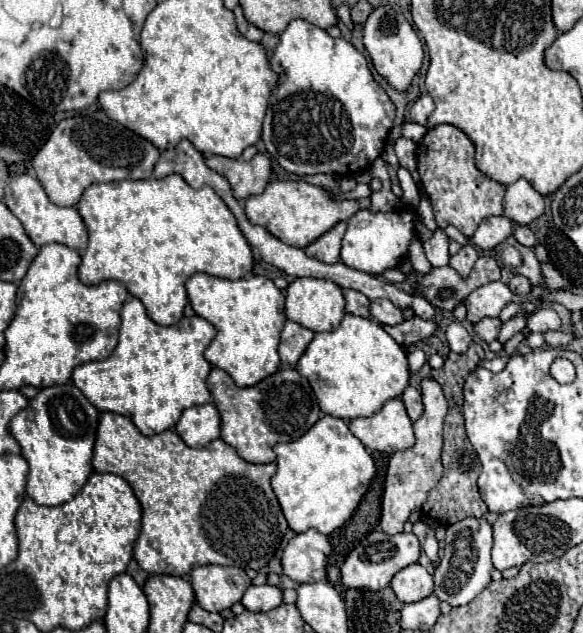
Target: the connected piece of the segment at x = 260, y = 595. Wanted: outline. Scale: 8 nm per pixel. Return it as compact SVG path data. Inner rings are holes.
M250 585L240 603L248 611L270 611L282 603L282 591L272 585Z

